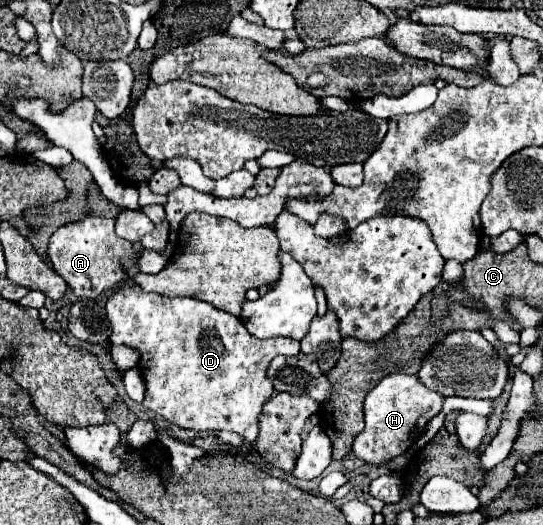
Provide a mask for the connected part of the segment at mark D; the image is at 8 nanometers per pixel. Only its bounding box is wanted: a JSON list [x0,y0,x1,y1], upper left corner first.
[106,274,300,442]

